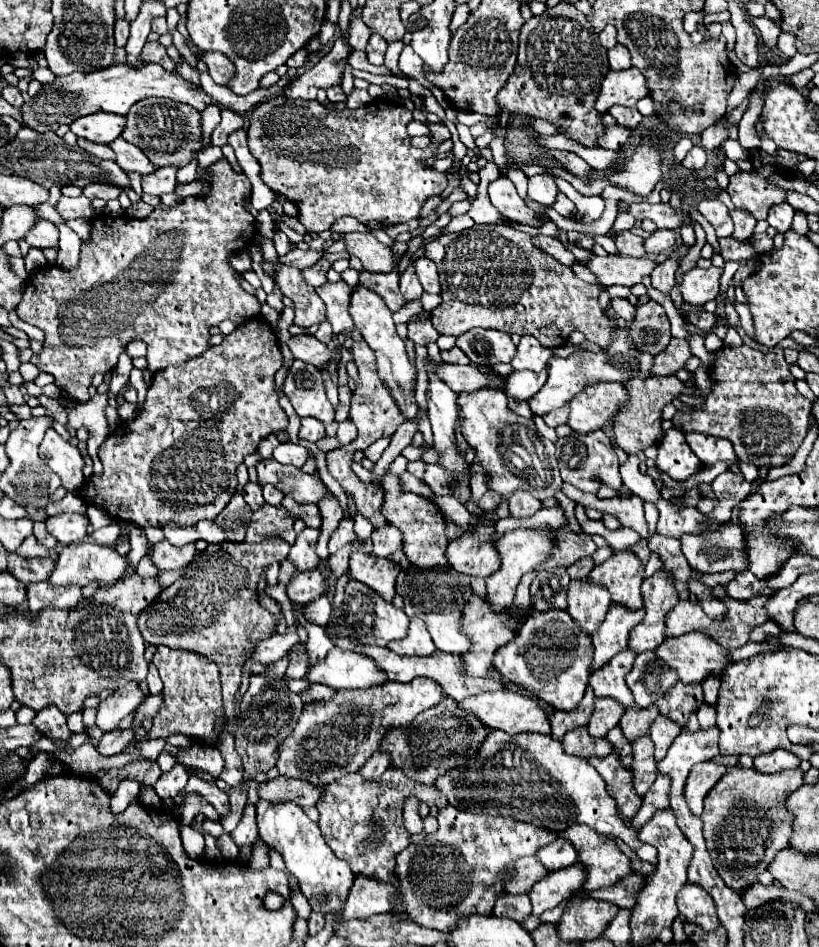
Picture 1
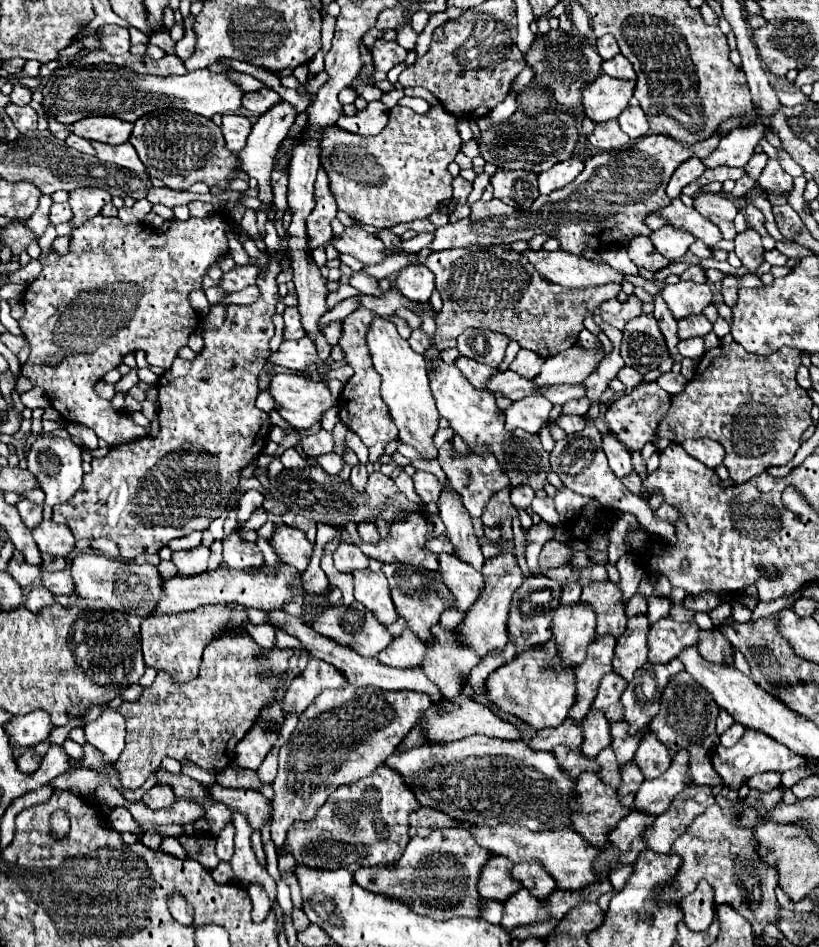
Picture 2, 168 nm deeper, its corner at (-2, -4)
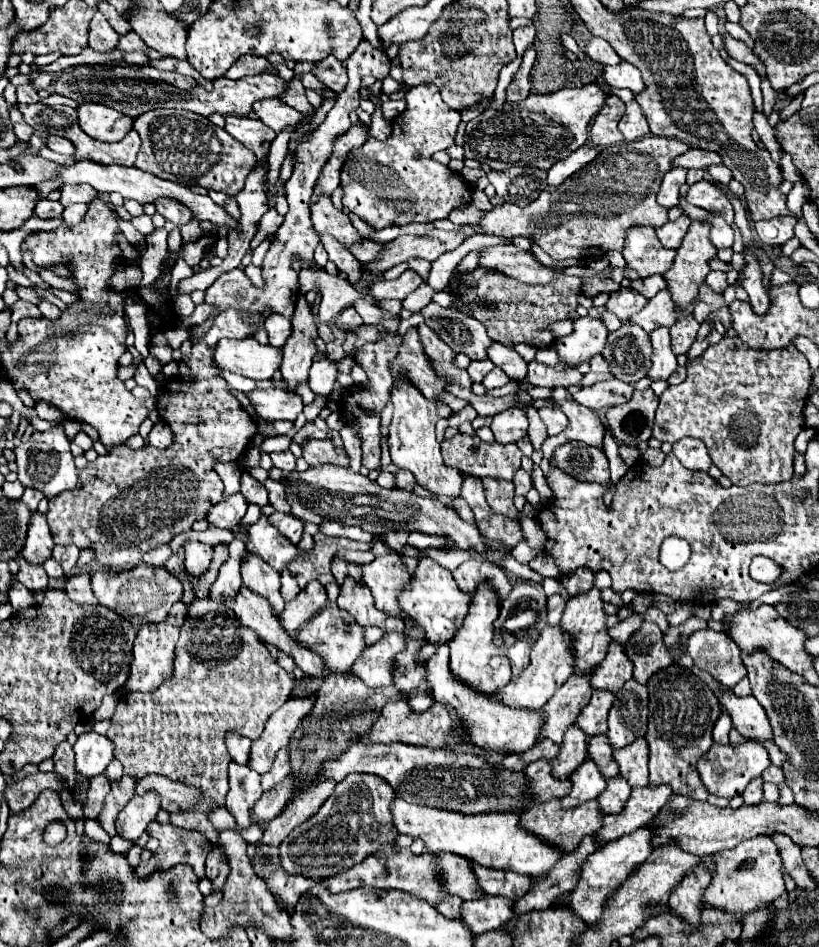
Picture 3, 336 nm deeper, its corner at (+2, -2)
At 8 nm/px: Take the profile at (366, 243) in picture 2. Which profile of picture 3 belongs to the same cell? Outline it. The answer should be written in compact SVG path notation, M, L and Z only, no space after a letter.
M320 197L320 201L312 205L312 223L318 233L332 235L344 247L352 247L352 245L362 243L362 237L358 235L358 231L350 223L348 215L334 209L330 197Z

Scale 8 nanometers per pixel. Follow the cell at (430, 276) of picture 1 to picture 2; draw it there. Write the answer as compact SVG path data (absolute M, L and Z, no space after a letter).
M410 265L398 273L394 279L394 287L408 299L426 303L434 291L432 271L422 265Z

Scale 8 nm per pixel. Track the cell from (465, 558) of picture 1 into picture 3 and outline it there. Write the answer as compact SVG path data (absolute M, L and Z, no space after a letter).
M430 557L420 559L418 569L412 573L412 583L406 587L406 591L398 599L400 599L400 607L422 629L426 629L426 641L434 641L434 643L446 643L456 633L456 629L462 625L462 619L466 617L466 611L470 605L468 593L464 593L456 585L452 573Z

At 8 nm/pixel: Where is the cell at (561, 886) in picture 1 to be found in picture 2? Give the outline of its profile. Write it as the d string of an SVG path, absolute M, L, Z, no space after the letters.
M520 889L504 901L504 915L502 915L500 927L506 931L512 931L514 927L536 923L536 919L540 921L546 917L546 909L548 905L544 899L536 899L528 895L528 891Z

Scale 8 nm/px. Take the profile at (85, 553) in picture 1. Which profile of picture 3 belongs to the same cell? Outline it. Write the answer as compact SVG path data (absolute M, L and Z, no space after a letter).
M138 567L124 573L112 573L112 571L92 571L90 573L92 591L100 605L116 611L124 619L132 621L134 627L144 623L160 623L168 617L170 607L180 601L182 597L182 583L164 569L164 573L158 573L150 567Z

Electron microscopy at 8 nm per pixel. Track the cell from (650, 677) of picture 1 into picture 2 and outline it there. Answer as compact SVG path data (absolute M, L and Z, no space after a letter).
M674 659L670 665L664 667L650 667L636 671L634 679L628 683L626 691L622 693L622 705L624 705L624 721L630 725L630 733L640 733L652 717L660 709L660 695L668 683L668 679L676 673L680 673L684 665Z

